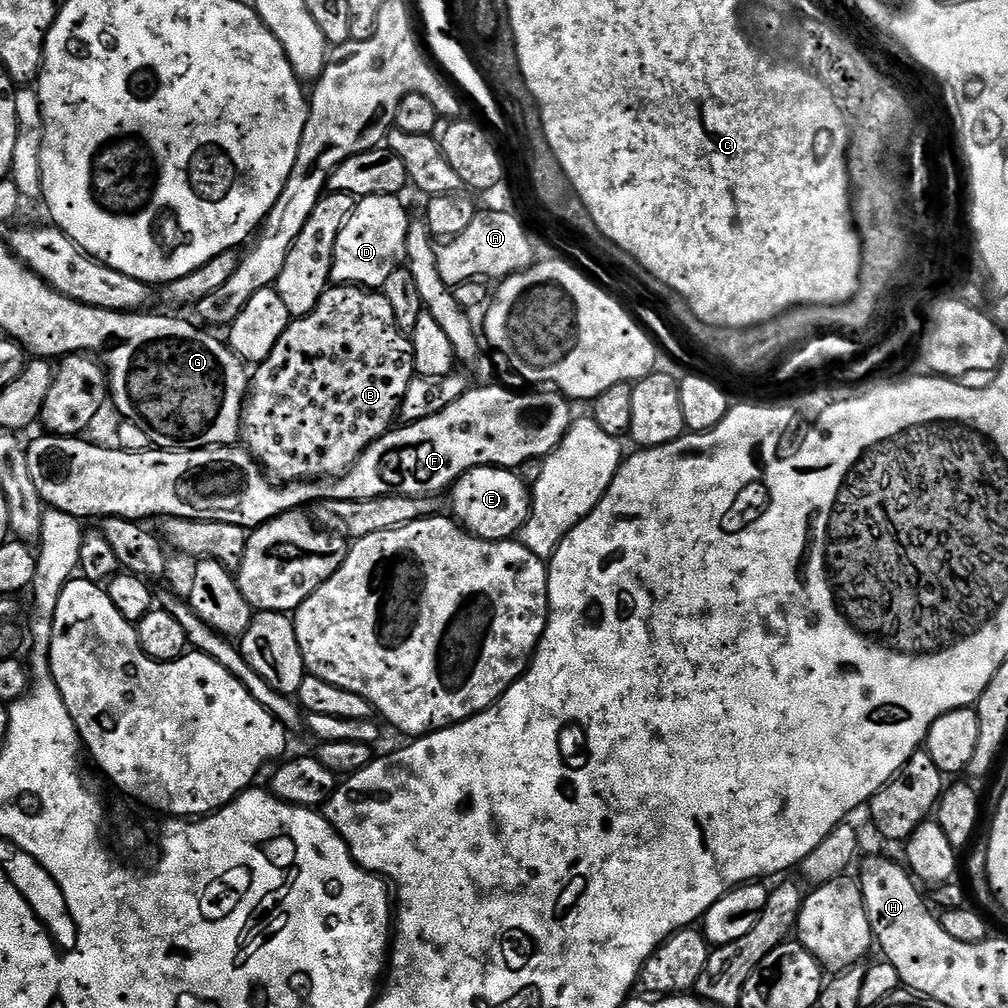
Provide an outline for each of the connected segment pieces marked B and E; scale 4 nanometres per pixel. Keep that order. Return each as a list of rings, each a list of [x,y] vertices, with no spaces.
[[[355,284],[329,286],[322,294],[322,298],[318,298],[318,306],[314,306],[314,310],[310,314],[293,319],[282,334],[282,338],[278,338],[274,350],[270,350],[270,354],[261,364],[255,365],[250,376],[248,398],[244,406],[244,418],[240,421],[240,440],[261,469],[273,481],[280,484],[327,480],[342,476],[355,466],[360,455],[373,442],[385,436],[393,427],[400,410],[400,403],[406,394],[406,386],[410,386],[410,382],[415,376],[416,367],[414,366],[411,339],[398,326],[398,322],[394,318],[394,310],[391,309],[390,302],[386,302],[383,291],[357,288]]]
[[[475,468],[460,477],[450,489],[451,515],[472,536],[483,540],[510,540],[532,514],[529,485],[511,468]]]

